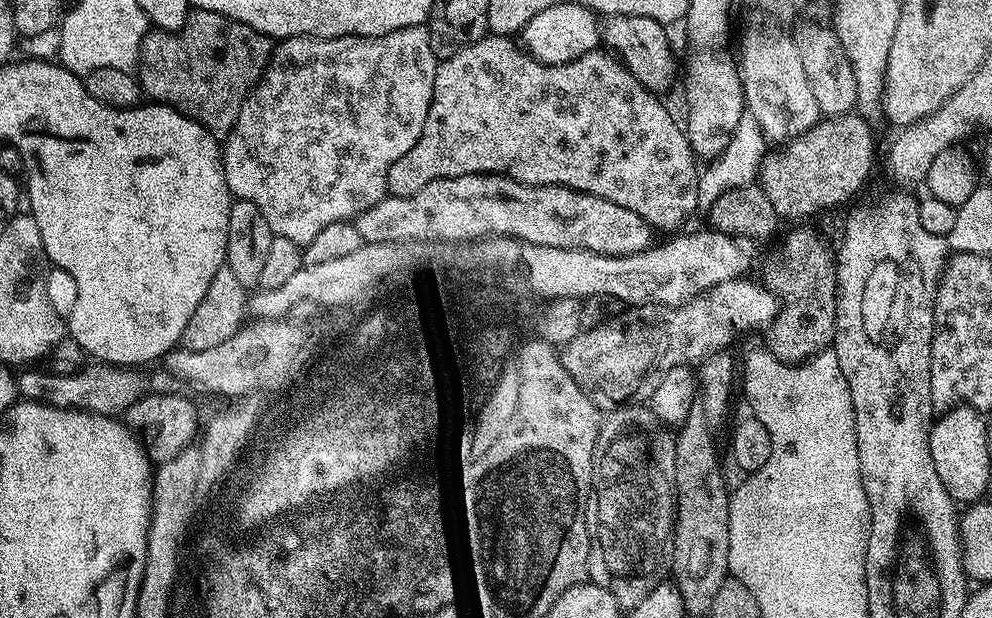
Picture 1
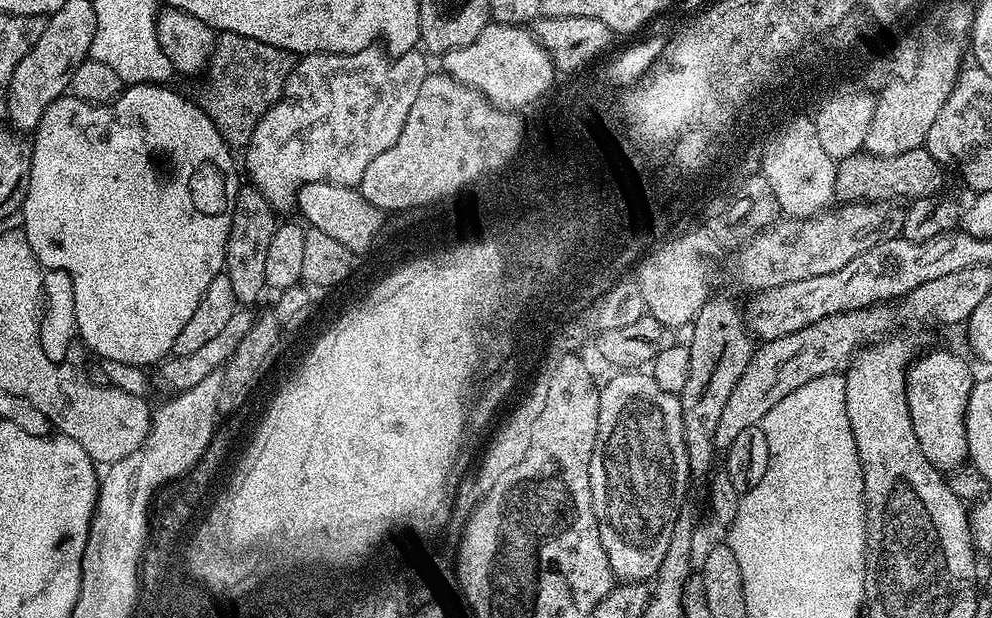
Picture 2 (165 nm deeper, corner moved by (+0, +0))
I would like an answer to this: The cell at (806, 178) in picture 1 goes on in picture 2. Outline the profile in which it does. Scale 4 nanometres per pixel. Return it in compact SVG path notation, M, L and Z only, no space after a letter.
M921 146L897 156L869 156L857 154L839 161L836 169L836 197L840 202L872 202L875 196L896 196L901 192L915 201L924 196L935 196L944 184L945 169Z

